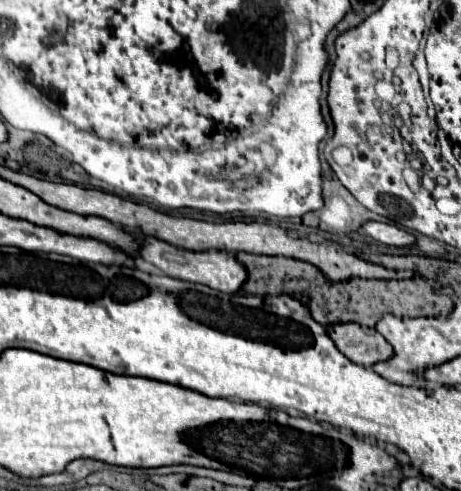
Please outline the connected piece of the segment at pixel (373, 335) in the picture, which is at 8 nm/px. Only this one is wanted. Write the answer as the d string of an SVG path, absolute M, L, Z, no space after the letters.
M340 325L328 329L336 347L358 365L374 365L394 355L392 345L376 331L362 325Z

